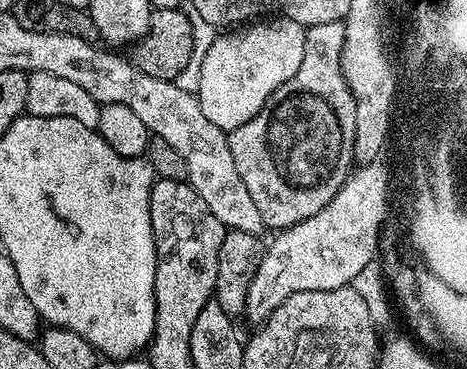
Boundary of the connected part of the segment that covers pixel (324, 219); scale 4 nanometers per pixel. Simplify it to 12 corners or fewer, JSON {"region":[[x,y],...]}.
{"region":[[348,177],[323,211],[268,242],[244,320],[299,291],[352,286],[385,224]]}

